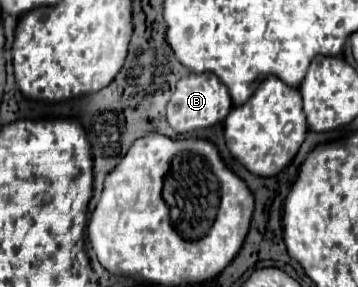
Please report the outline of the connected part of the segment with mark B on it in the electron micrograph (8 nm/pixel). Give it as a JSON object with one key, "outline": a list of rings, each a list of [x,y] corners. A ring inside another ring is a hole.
{"outline":[[[191,73],[179,79],[177,89],[167,103],[167,121],[175,129],[175,133],[191,133],[221,123],[229,115],[231,107],[233,103],[227,87],[213,73]]]}

